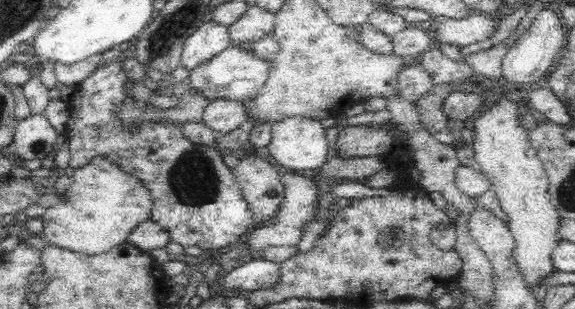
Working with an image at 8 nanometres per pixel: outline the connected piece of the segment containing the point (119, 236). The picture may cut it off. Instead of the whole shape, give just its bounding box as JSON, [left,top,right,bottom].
[41,156,154,256]

